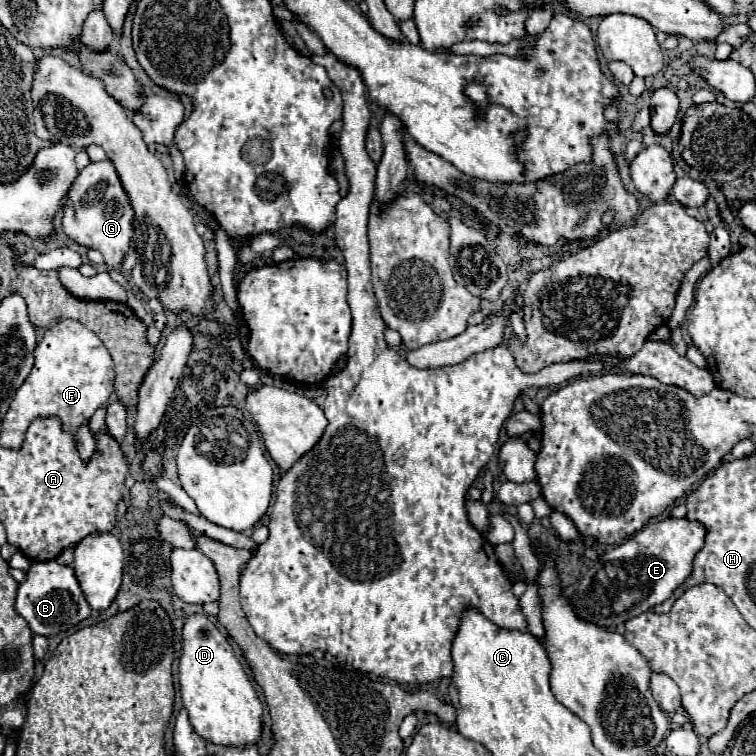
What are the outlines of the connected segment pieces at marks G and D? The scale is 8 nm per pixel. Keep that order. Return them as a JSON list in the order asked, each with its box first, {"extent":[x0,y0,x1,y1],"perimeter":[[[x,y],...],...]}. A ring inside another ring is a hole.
[{"extent":[62,159,134,269],"perimeter":[[[110,159],[90,163],[80,171],[80,177],[76,179],[76,185],[72,185],[68,205],[64,205],[62,213],[62,227],[70,239],[84,247],[98,249],[110,269],[116,269],[122,263],[134,237],[134,209]]]},{"extent":[178,613,262,745],"perimeter":[[[200,613],[188,615],[182,627],[182,653],[178,663],[180,695],[188,709],[190,723],[206,741],[220,745],[258,743],[262,729],[262,705],[234,655],[230,639]]]}]

